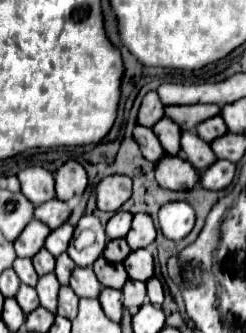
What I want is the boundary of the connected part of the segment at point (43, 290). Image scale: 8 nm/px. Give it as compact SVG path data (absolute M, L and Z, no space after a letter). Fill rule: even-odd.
M45 274L39 278L39 284L37 284L37 294L39 294L39 300L41 300L41 306L47 308L49 312L57 312L57 294L59 294L59 280L55 274Z

